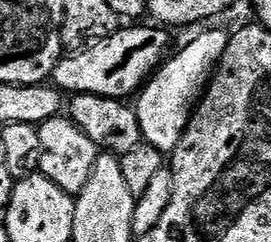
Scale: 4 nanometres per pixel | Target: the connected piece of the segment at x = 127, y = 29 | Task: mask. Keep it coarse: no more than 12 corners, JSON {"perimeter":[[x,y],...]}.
{"perimeter":[[160,25],[121,26],[65,54],[72,95],[135,96],[165,62]]}

